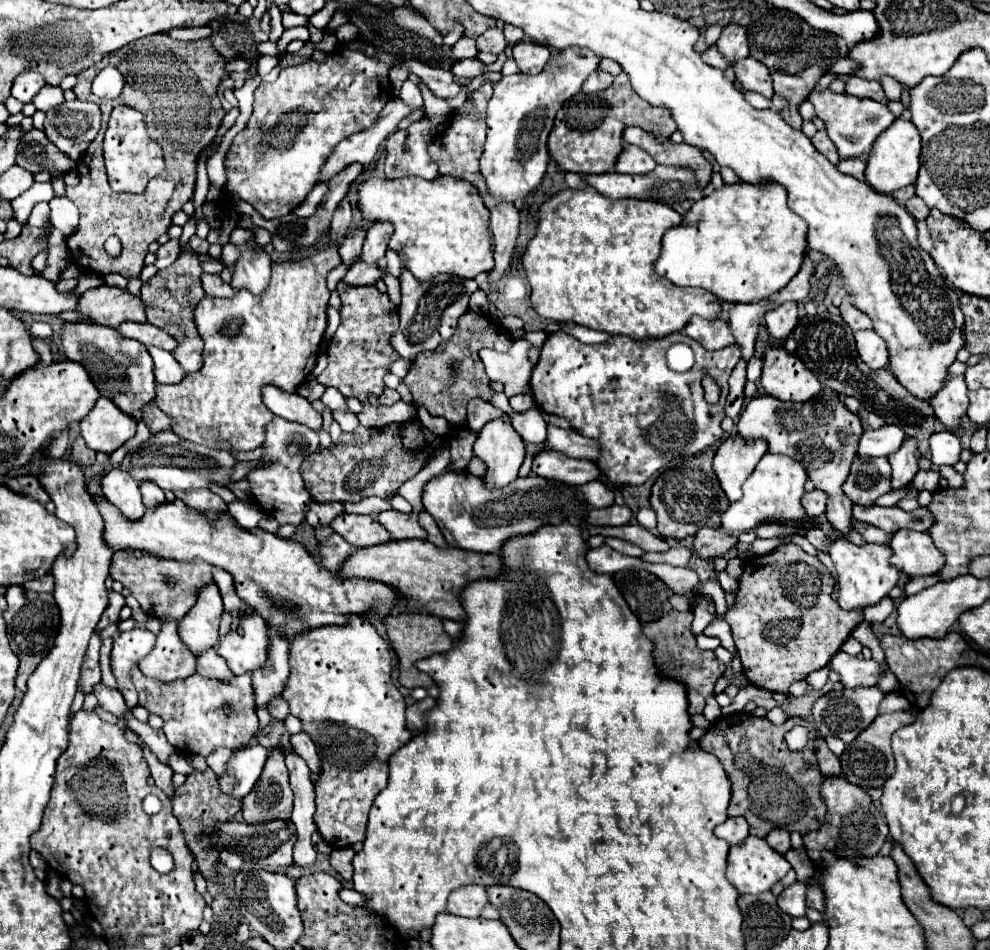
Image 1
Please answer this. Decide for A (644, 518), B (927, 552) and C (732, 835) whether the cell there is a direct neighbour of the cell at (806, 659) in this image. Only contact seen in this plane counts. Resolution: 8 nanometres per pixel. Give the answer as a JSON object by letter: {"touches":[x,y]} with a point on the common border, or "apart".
{"A":"apart","B":"apart","C":"apart"}

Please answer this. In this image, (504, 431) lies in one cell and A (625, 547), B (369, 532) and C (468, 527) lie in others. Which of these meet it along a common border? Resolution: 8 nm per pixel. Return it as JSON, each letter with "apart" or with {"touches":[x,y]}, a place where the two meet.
{"A":"apart","B":"apart","C":{"touches":[496,488]}}

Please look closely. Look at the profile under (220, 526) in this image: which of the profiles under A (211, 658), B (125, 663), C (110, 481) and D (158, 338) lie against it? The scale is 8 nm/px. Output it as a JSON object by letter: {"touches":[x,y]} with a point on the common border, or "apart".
{"A":"apart","B":"apart","C":{"touches":[122,512]},"D":"apart"}

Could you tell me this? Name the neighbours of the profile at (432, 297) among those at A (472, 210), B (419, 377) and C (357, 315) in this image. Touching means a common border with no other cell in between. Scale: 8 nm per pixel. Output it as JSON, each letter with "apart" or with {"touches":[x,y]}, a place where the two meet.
{"A":{"touches":[436,275]},"B":{"touches":[444,341]},"C":{"touches":[393,332]}}

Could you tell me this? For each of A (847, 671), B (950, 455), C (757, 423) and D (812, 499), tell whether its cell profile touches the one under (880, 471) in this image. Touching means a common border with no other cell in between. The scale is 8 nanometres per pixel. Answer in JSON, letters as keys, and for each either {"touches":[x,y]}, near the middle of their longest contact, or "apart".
{"A":"apart","B":"apart","C":{"touches":[845,480]},"D":"apart"}

